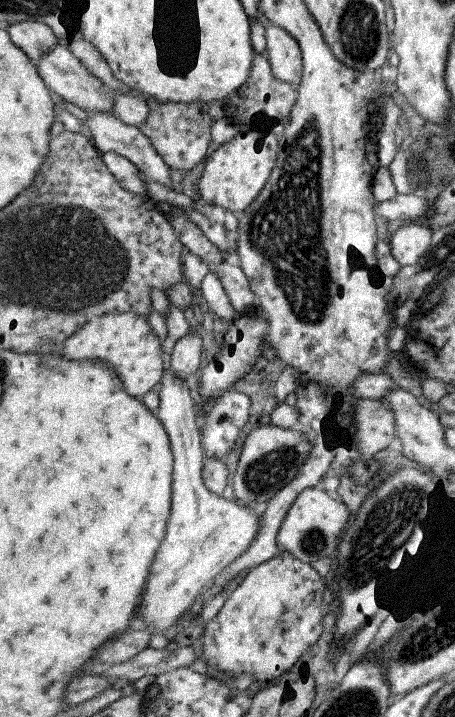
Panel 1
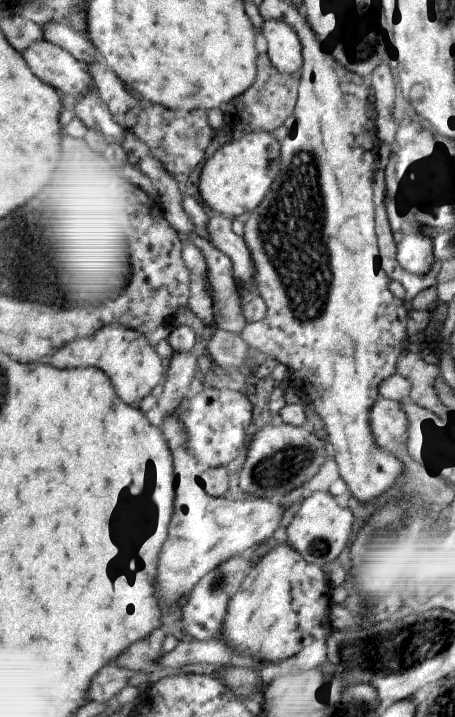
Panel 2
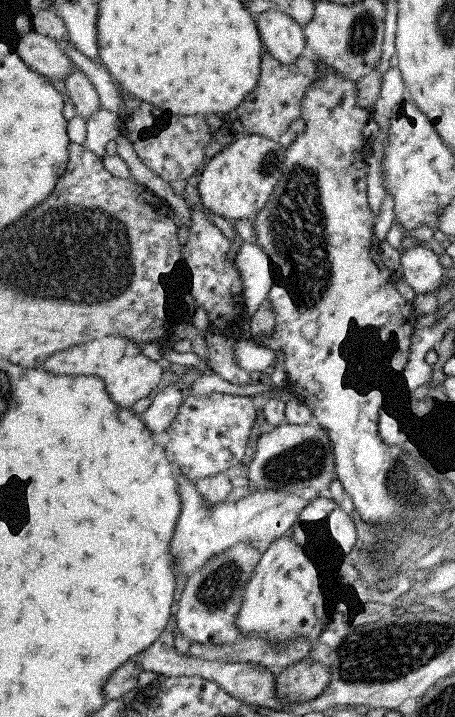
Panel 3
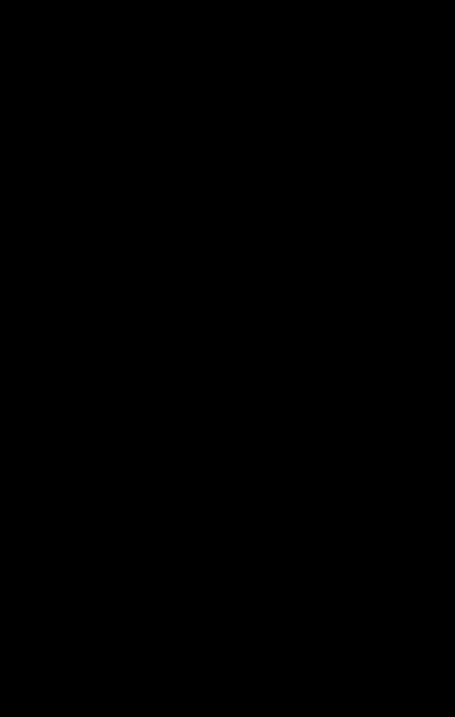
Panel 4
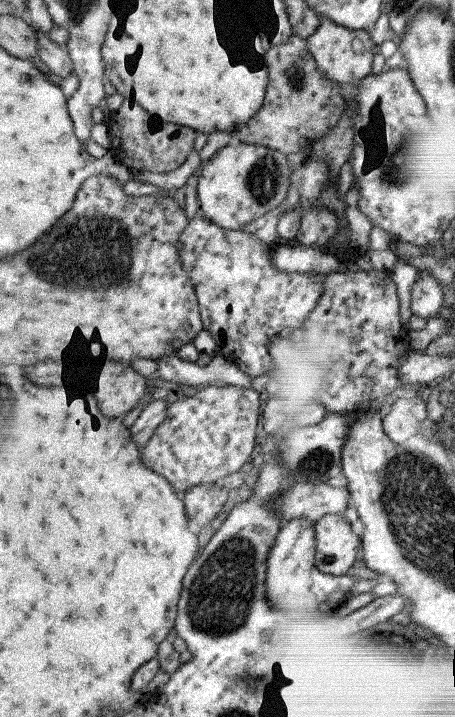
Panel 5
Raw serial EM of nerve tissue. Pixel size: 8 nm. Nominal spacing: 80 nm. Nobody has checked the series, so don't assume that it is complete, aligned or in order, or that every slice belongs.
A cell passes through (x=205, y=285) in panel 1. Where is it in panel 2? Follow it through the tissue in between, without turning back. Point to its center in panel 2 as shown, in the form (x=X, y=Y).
(x=226, y=301)

